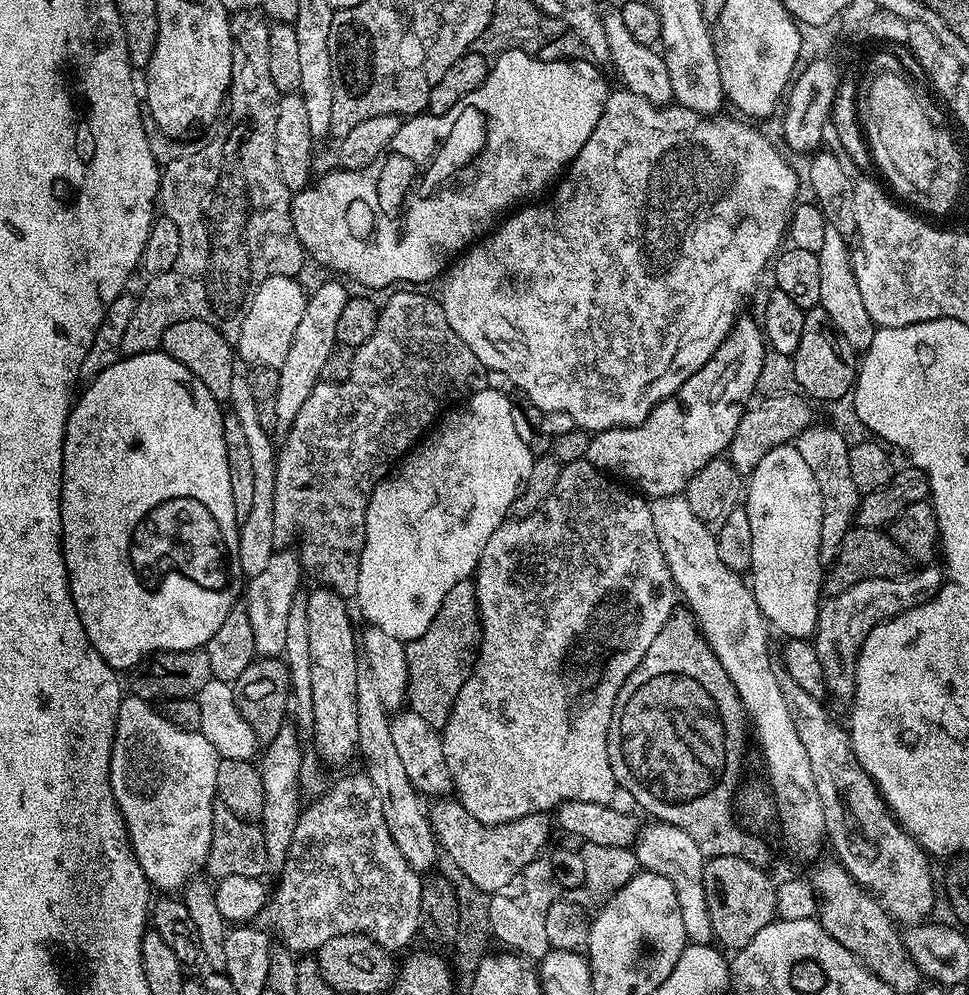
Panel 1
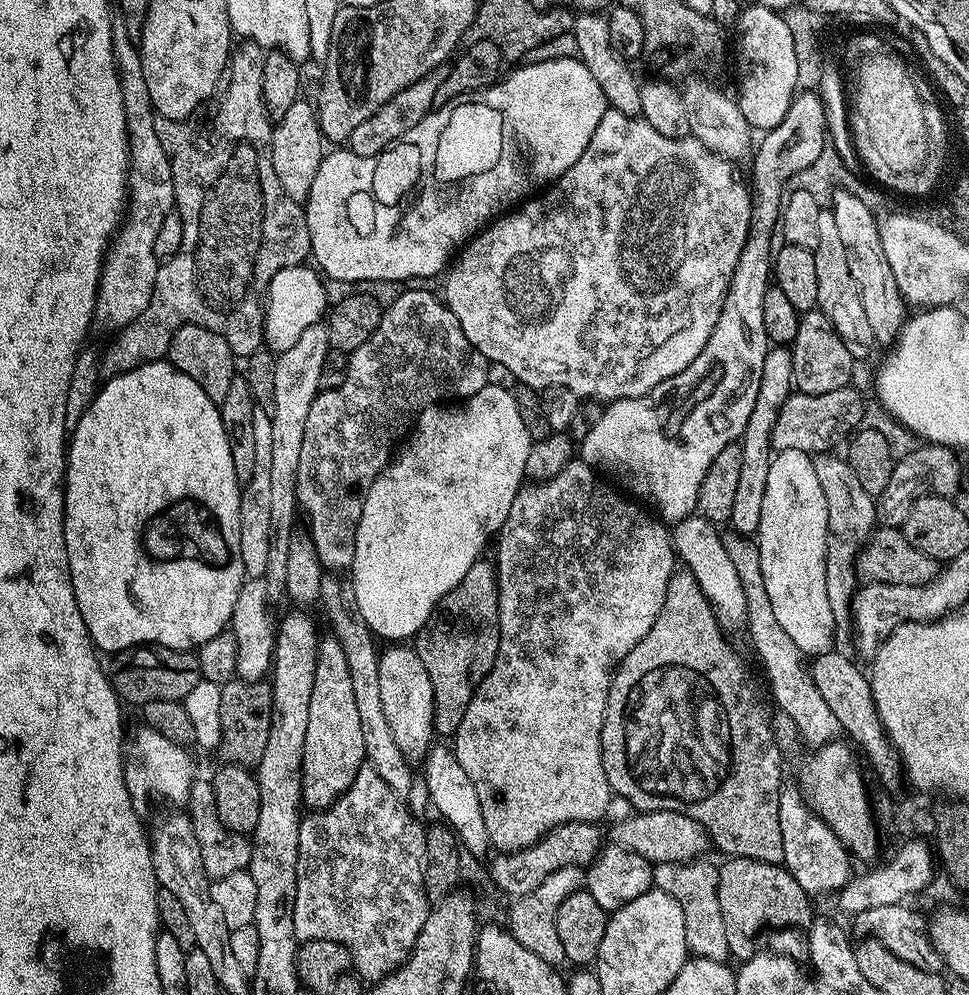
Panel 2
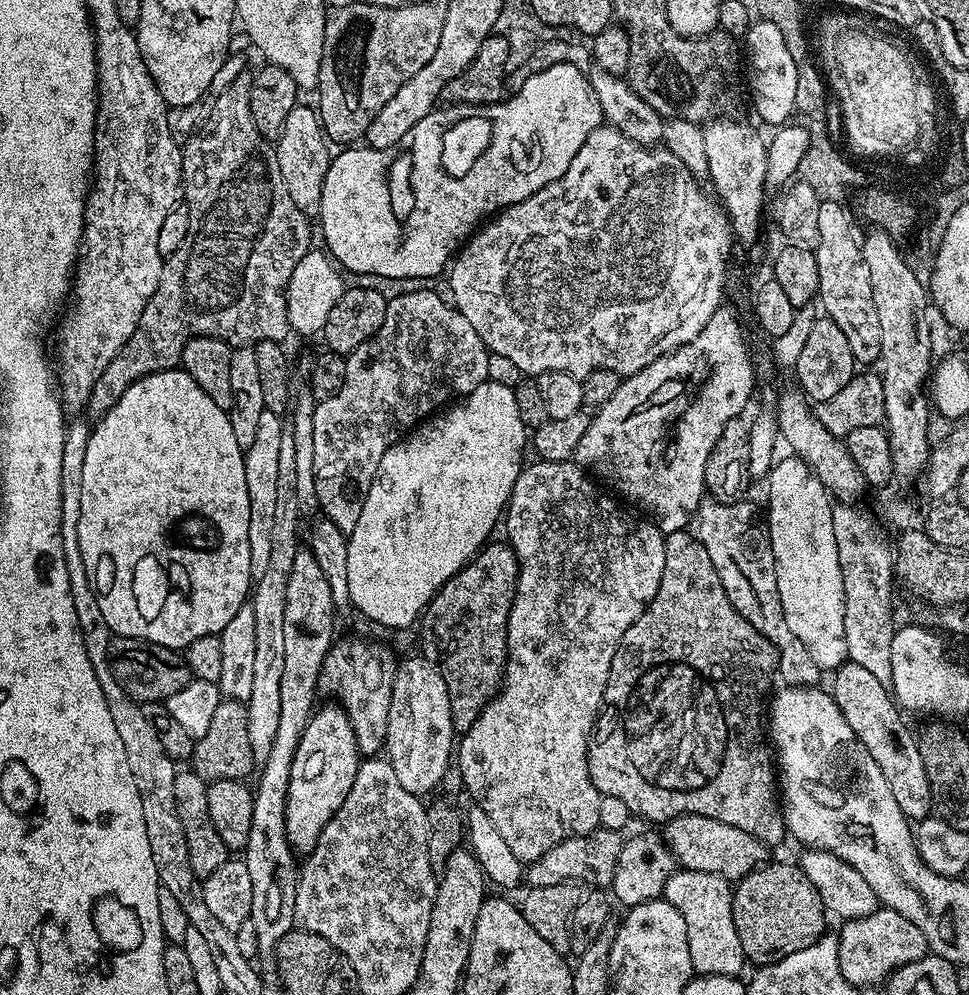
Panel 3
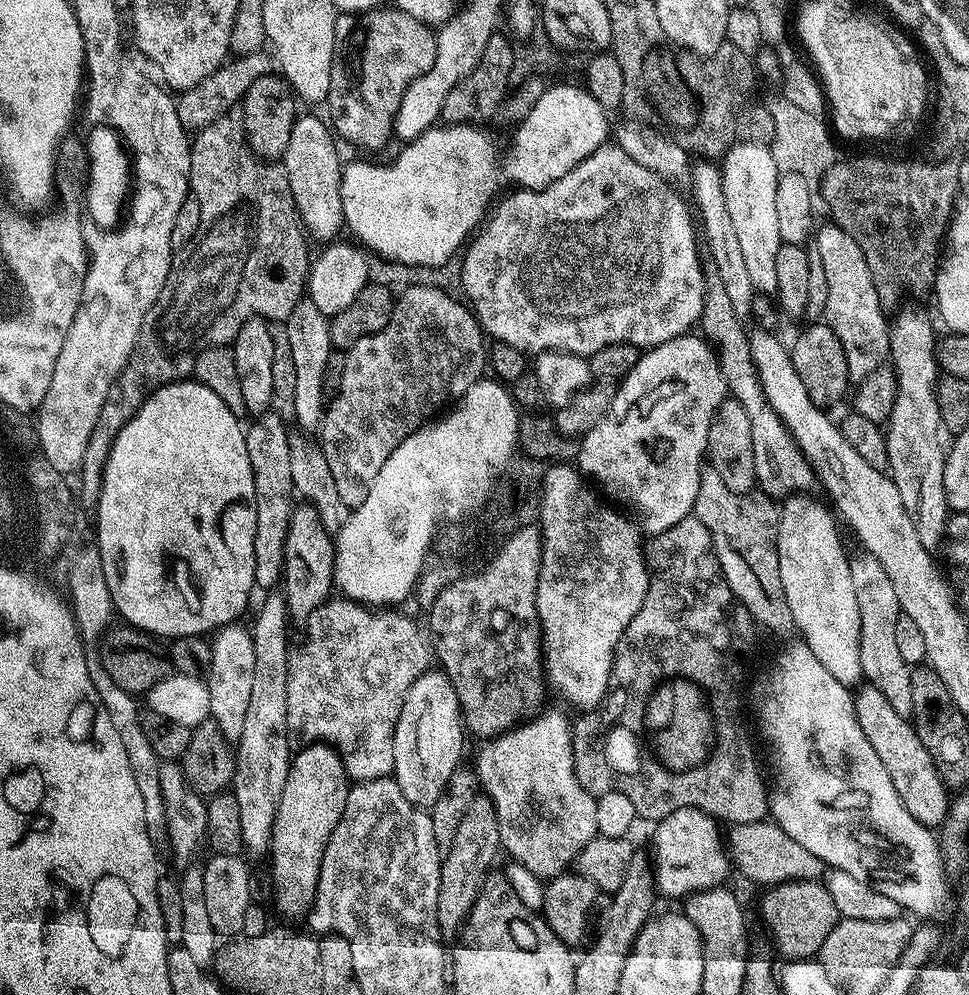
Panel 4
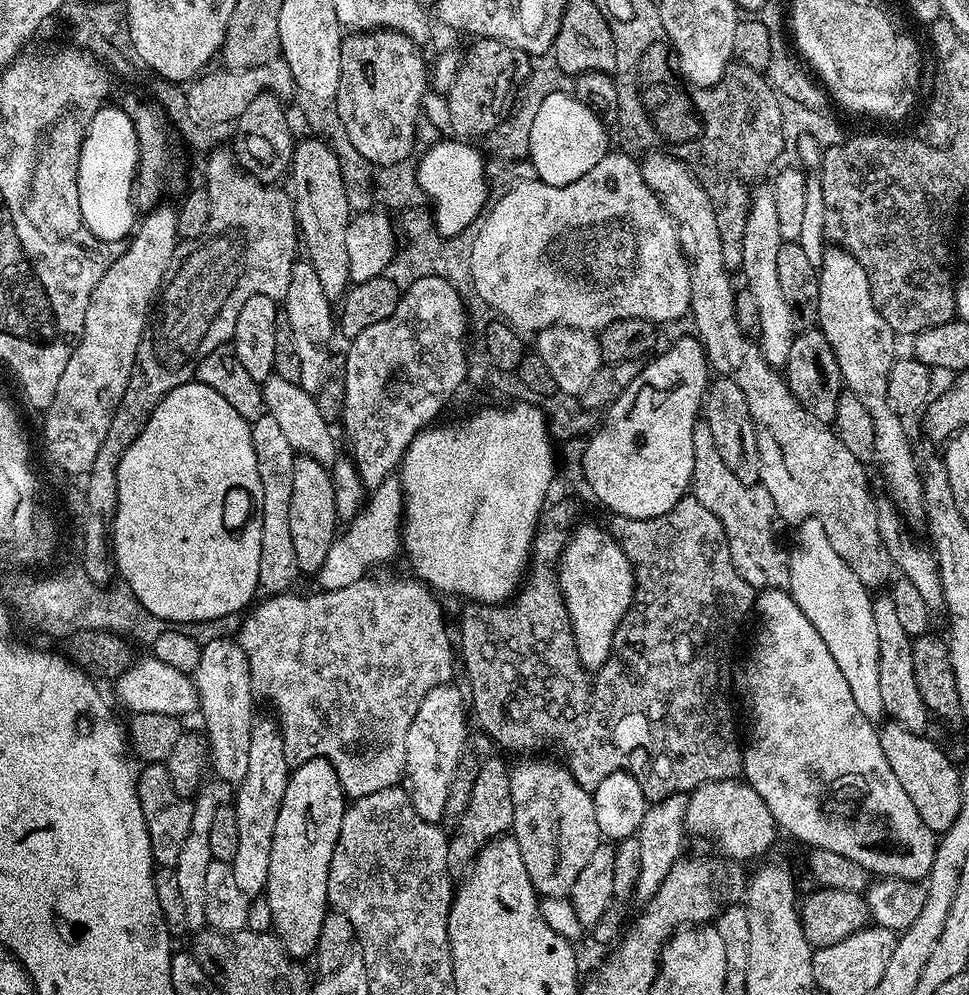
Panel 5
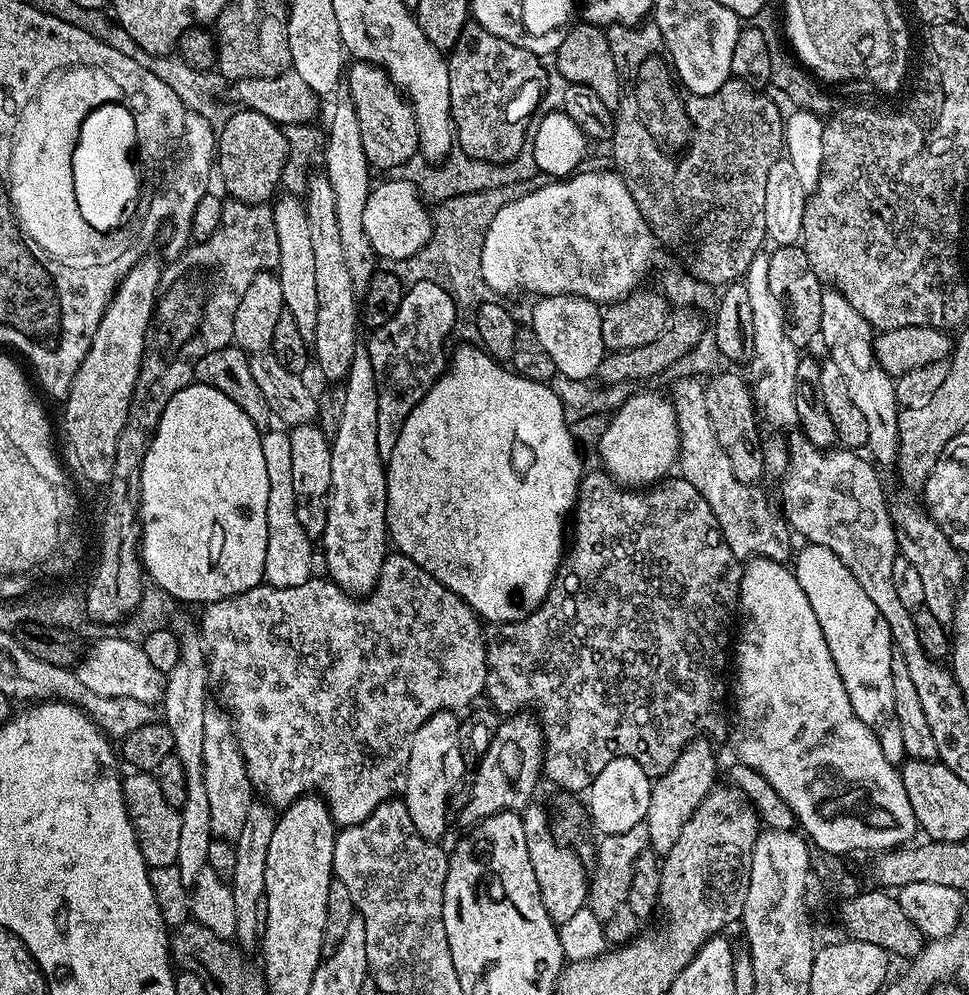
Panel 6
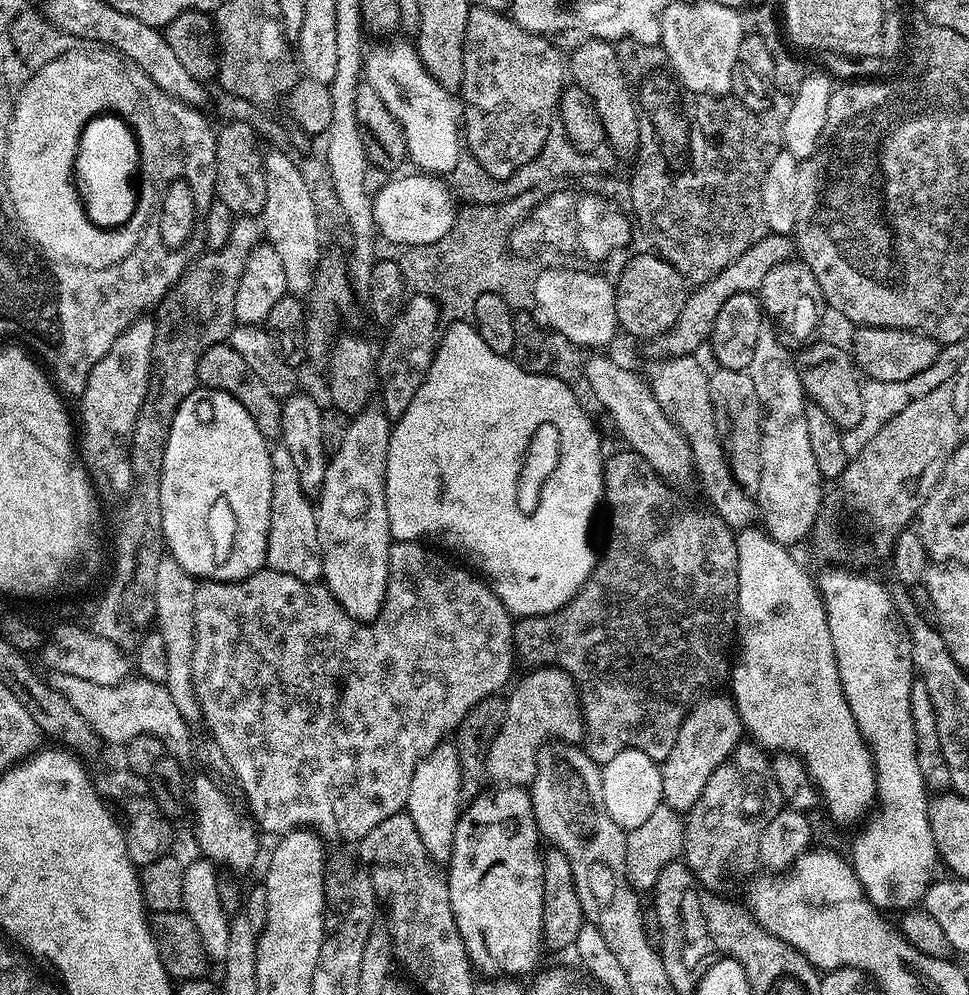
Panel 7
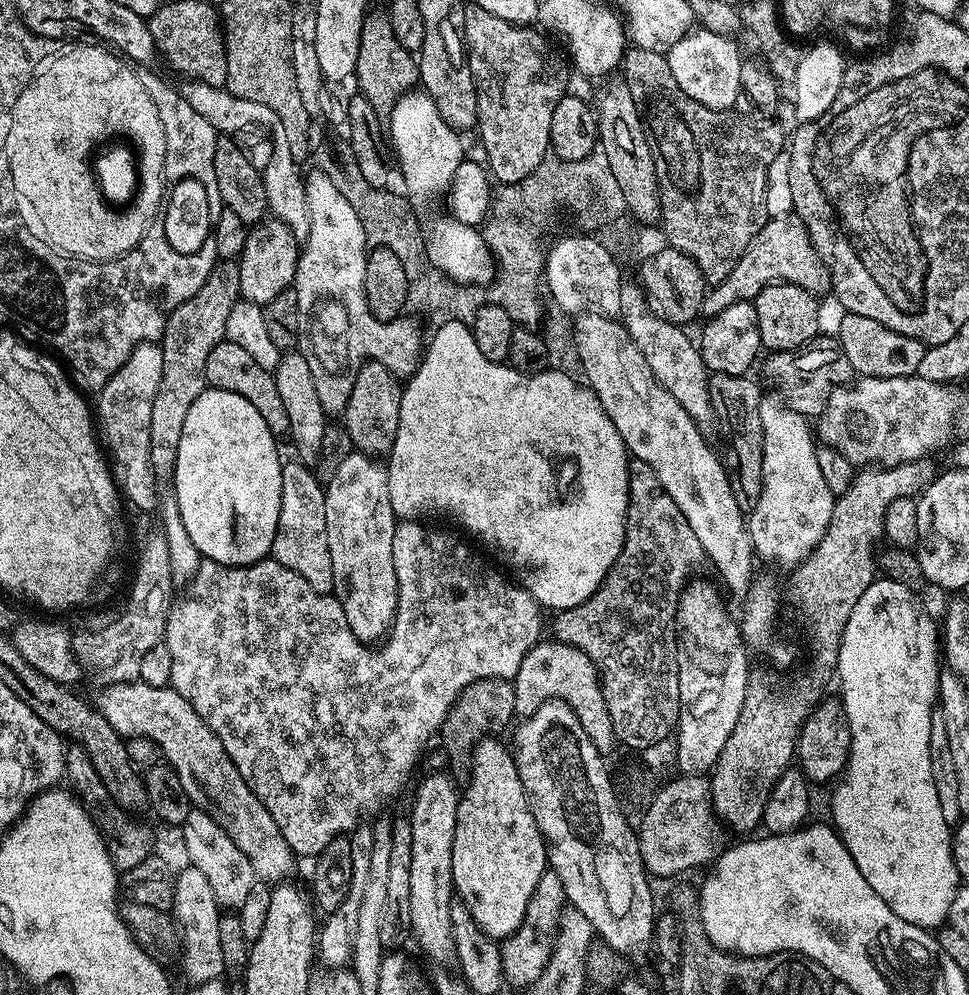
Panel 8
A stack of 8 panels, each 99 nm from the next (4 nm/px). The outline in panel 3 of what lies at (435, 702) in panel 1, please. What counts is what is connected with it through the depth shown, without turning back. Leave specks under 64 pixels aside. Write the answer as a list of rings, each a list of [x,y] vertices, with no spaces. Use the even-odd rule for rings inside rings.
[[[489,542],[452,577],[451,580],[440,587],[433,596],[428,607],[422,613],[422,619],[419,621],[420,628],[420,644],[422,647],[422,655],[428,660],[436,663],[436,668],[442,674],[442,678],[446,682],[446,690],[450,694],[450,714],[452,715],[452,726],[457,733],[463,734],[470,730],[470,726],[474,726],[474,722],[478,718],[478,714],[482,714],[482,710],[488,705],[488,701],[497,695],[500,690],[501,683],[504,679],[504,663],[508,660],[508,615],[512,609],[512,599],[516,593],[516,579],[520,573],[520,563],[516,560],[516,552],[507,544],[495,544]]]

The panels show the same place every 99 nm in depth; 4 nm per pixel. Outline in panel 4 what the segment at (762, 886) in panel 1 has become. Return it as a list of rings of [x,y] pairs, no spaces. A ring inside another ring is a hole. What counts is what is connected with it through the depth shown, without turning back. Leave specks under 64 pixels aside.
[[[788,880],[785,884],[773,884],[760,900],[760,912],[772,931],[776,948],[785,961],[810,960],[819,953],[826,934],[842,919],[834,898],[830,898],[827,883],[820,880]]]

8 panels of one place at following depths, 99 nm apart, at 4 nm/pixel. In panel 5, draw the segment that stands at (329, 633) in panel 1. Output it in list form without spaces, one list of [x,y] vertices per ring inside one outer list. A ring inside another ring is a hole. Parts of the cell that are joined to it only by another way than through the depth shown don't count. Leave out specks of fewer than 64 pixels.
[[[308,760],[291,769],[286,794],[282,794],[282,806],[278,810],[278,822],[274,822],[274,842],[270,842],[270,874],[266,895],[270,902],[272,928],[284,943],[284,949],[294,958],[311,957],[315,953],[318,933],[322,930],[324,917],[330,911],[330,858],[334,858],[334,846],[342,830],[345,807],[346,797],[338,782],[338,774],[328,760]]]

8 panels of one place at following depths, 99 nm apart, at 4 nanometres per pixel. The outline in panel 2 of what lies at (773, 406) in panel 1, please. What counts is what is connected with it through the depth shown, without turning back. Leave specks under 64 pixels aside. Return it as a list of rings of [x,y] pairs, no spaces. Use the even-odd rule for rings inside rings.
[[[849,386],[842,390],[830,390],[830,394],[793,391],[778,410],[778,418],[773,424],[771,451],[802,450],[809,454],[832,452],[835,440],[843,441],[851,437],[865,423],[864,400],[854,389]]]

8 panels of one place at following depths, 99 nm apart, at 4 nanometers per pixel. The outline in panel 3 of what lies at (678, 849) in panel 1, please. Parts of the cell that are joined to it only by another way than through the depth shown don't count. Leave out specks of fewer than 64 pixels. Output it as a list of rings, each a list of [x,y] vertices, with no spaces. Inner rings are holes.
[[[681,867],[679,870],[673,870],[670,878],[664,887],[663,899],[670,902],[670,906],[674,906],[674,910],[678,910],[678,914],[682,914],[682,918],[686,922],[686,942],[690,946],[690,962],[692,963],[693,973],[702,976],[735,976],[741,975],[740,971],[743,970],[744,964],[746,965],[746,957],[742,950],[742,942],[738,940],[738,930],[734,926],[734,906],[732,905],[732,889],[733,885],[722,874],[717,872],[707,872],[706,870],[690,870],[689,868]]]

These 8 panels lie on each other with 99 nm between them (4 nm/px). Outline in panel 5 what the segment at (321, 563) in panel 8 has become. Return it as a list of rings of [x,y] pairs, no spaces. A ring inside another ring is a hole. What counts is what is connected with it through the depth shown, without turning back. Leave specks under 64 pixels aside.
[[[265,415],[251,421],[252,441],[254,454],[258,458],[258,478],[262,482],[262,558],[258,562],[258,582],[260,588],[268,594],[284,594],[295,582],[296,576],[301,575],[298,558],[294,558],[294,542],[290,539],[290,493],[294,491],[294,462],[297,453],[292,451],[286,434],[278,426],[278,421],[273,416]]]

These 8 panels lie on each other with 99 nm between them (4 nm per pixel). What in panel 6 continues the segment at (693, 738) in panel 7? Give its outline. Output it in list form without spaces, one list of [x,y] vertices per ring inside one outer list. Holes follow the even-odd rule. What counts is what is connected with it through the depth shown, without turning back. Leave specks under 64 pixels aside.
[[[697,738],[690,741],[684,747],[684,752],[674,762],[674,766],[670,766],[670,770],[666,774],[655,777],[650,794],[650,810],[646,821],[651,851],[657,854],[667,854],[670,848],[674,846],[674,842],[678,842],[678,834],[682,834],[682,826],[686,826],[686,822],[690,822],[690,818],[694,814],[694,810],[698,810],[702,798],[706,798],[706,794],[711,792],[717,783],[715,780],[716,752],[712,749],[712,744],[708,738]]]

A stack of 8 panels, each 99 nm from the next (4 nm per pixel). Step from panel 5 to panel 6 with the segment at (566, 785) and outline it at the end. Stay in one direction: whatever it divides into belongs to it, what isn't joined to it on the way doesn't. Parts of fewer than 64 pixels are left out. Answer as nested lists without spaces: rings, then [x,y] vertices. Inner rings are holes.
[[[532,802],[523,809],[522,815],[526,830],[526,850],[530,850],[530,862],[534,866],[534,878],[538,878],[546,914],[550,914],[556,925],[562,925],[569,918],[574,918],[574,914],[578,914],[578,910],[582,910],[588,903],[589,869],[584,869],[574,849],[556,841],[557,833],[550,827],[550,812]]]

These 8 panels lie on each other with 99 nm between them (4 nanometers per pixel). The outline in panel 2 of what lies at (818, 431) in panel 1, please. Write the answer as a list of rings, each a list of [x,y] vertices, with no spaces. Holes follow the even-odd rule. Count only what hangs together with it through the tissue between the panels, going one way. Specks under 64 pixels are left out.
[[[817,452],[812,456],[812,465],[814,474],[822,485],[822,494],[826,494],[826,518],[828,519],[824,559],[826,594],[830,598],[830,610],[834,610],[837,614],[844,614],[849,611],[850,597],[858,584],[856,558],[877,527],[876,500],[866,490],[862,490],[862,482],[858,482],[858,474],[854,474],[847,459],[843,455],[836,455],[832,452]]]

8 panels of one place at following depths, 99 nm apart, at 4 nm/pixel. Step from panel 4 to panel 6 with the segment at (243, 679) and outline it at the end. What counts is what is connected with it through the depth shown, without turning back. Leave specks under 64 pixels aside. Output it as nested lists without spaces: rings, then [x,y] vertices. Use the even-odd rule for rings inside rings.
[[[209,707],[206,714],[204,736],[202,737],[202,766],[206,774],[206,795],[210,798],[210,826],[213,837],[234,842],[242,834],[242,826],[246,826],[248,808],[254,803],[254,789],[248,778],[248,767],[242,758],[242,750],[236,741],[234,721],[227,711],[219,707]]]

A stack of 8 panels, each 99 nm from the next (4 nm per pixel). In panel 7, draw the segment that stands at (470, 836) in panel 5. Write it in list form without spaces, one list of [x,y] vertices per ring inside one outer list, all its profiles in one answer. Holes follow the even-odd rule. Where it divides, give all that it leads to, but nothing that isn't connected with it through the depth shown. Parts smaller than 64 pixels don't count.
[[[536,666],[511,685],[512,693],[506,696],[504,705],[504,721],[494,734],[494,742],[490,742],[488,756],[484,760],[484,767],[487,775],[492,776],[497,785],[500,786],[528,786],[531,785],[534,774],[536,773],[536,754],[549,743],[552,737],[564,738],[572,727],[579,725],[582,720],[582,713],[577,707],[578,689],[569,673],[561,672],[560,669],[551,666]]]

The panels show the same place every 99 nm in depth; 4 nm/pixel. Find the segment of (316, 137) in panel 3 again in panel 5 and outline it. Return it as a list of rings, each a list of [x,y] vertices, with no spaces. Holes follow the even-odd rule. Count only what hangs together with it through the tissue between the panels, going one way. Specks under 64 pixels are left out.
[[[321,138],[301,139],[292,149],[292,188],[290,195],[294,201],[296,210],[296,226],[302,248],[308,251],[306,260],[312,264],[322,289],[332,302],[339,301],[347,293],[350,287],[351,274],[350,263],[346,252],[346,230],[354,215],[352,208],[347,202],[347,188],[342,178],[342,170],[339,169],[338,158],[327,141]]]

